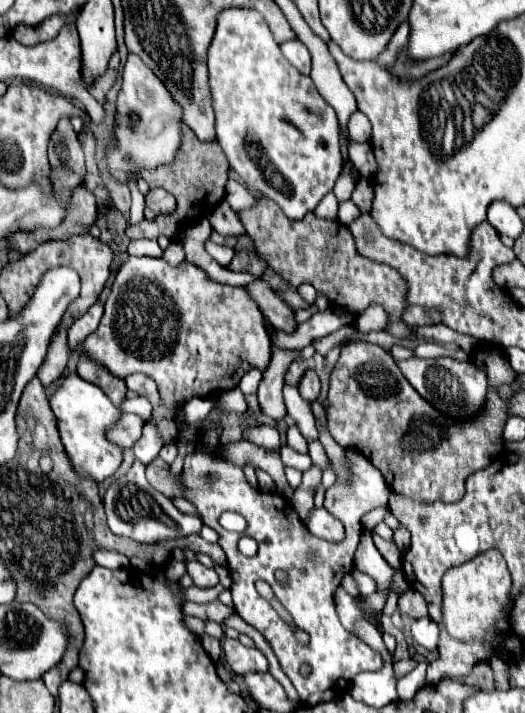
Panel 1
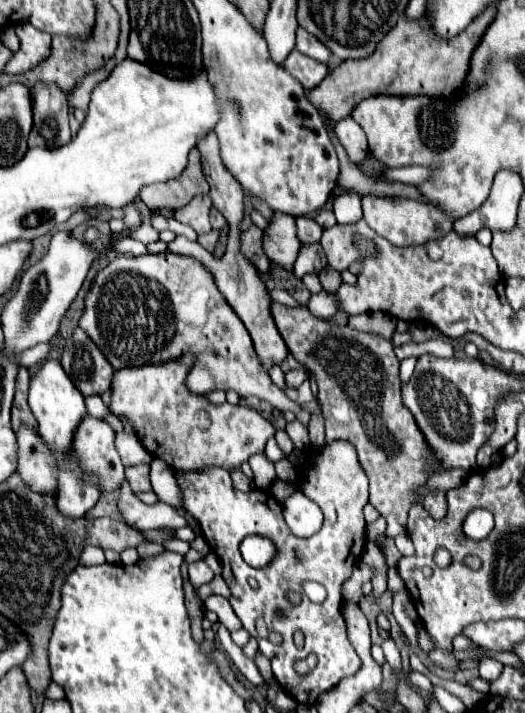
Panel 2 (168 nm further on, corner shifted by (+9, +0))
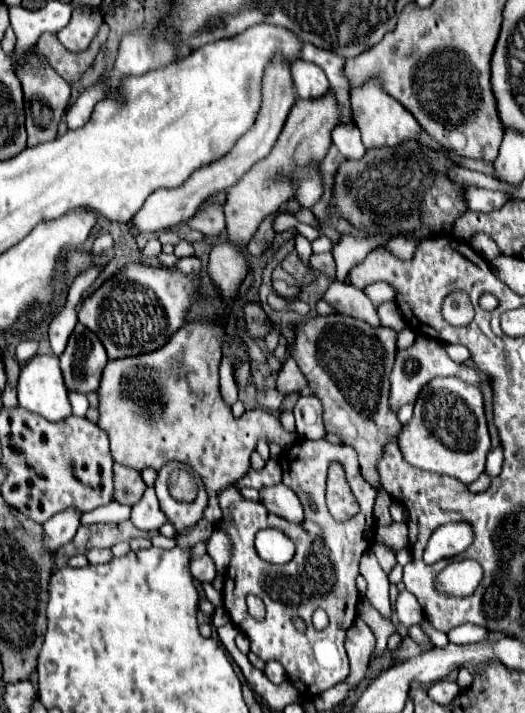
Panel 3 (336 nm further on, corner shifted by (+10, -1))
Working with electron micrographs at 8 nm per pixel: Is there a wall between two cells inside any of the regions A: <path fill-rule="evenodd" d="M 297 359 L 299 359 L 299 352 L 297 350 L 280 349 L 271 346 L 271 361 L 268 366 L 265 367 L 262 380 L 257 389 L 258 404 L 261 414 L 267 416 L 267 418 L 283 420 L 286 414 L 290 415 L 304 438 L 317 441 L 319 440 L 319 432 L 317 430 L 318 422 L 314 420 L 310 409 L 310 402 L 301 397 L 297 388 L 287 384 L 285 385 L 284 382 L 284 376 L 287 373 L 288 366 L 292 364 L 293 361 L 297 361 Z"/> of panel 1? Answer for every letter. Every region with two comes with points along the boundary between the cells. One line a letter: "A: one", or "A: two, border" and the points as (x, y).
A: two, border (285, 385), (282, 388), (282, 395), (287, 413)

